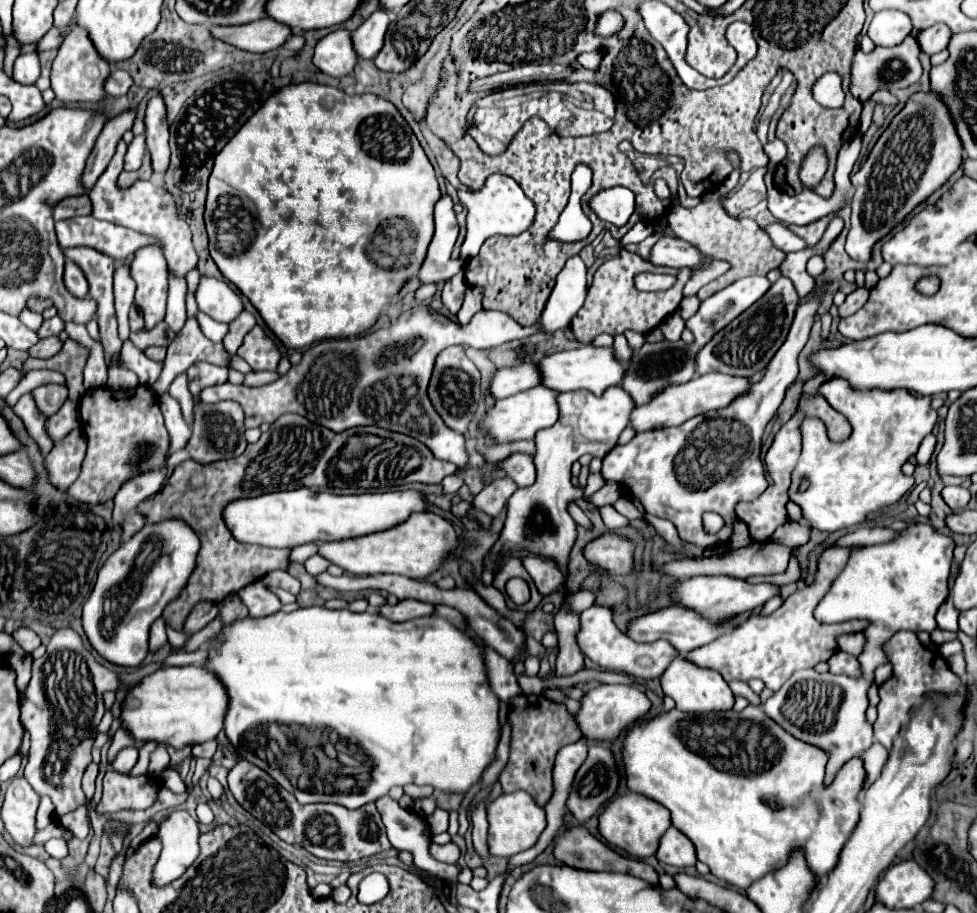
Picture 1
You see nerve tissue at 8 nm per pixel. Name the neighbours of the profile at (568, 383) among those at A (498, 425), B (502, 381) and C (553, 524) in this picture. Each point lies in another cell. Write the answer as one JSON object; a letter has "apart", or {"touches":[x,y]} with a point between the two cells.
{"A":{"touches":[552,388]},"B":{"touches":[540,373]},"C":{"touches":[590,391]}}

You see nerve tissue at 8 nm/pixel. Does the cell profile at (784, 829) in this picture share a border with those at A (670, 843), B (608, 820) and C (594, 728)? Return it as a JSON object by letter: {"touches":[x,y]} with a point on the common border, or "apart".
{"A":{"touches":[688,839]},"B":{"touches":[654,801]},"C":{"touches":[633,725]}}

